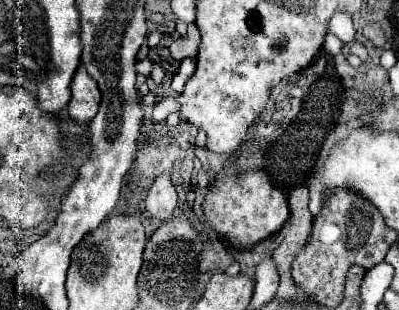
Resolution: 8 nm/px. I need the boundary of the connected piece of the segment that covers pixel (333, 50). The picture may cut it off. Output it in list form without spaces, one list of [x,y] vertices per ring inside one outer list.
[[[327,35],[327,39],[325,39],[325,45],[323,45],[323,49],[329,53],[329,55],[339,55],[341,51],[343,51],[343,47],[345,47],[345,43],[341,41],[341,39],[337,39],[335,35]]]

